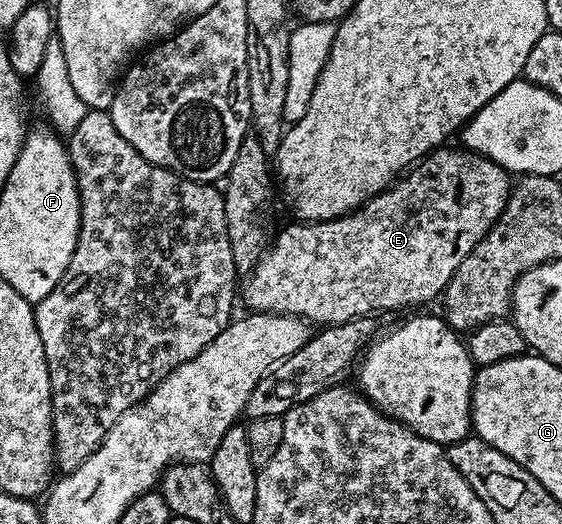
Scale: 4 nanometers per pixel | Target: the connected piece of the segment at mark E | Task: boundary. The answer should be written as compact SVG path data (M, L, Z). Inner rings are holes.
M443 145L418 160L401 177L394 180L386 190L379 195L373 195L367 203L357 207L349 215L339 215L336 219L321 221L294 221L291 227L286 227L278 236L273 236L272 242L263 251L257 265L248 272L240 283L240 299L247 303L254 313L269 313L271 315L294 315L297 319L305 319L311 325L331 325L364 319L373 316L373 311L398 311L401 307L414 307L417 303L426 303L445 292L450 278L456 273L460 261L472 253L472 249L492 229L492 225L506 208L512 186L511 172L504 170L496 161L486 155L477 155L475 151L457 149L449 151L449 146Z

